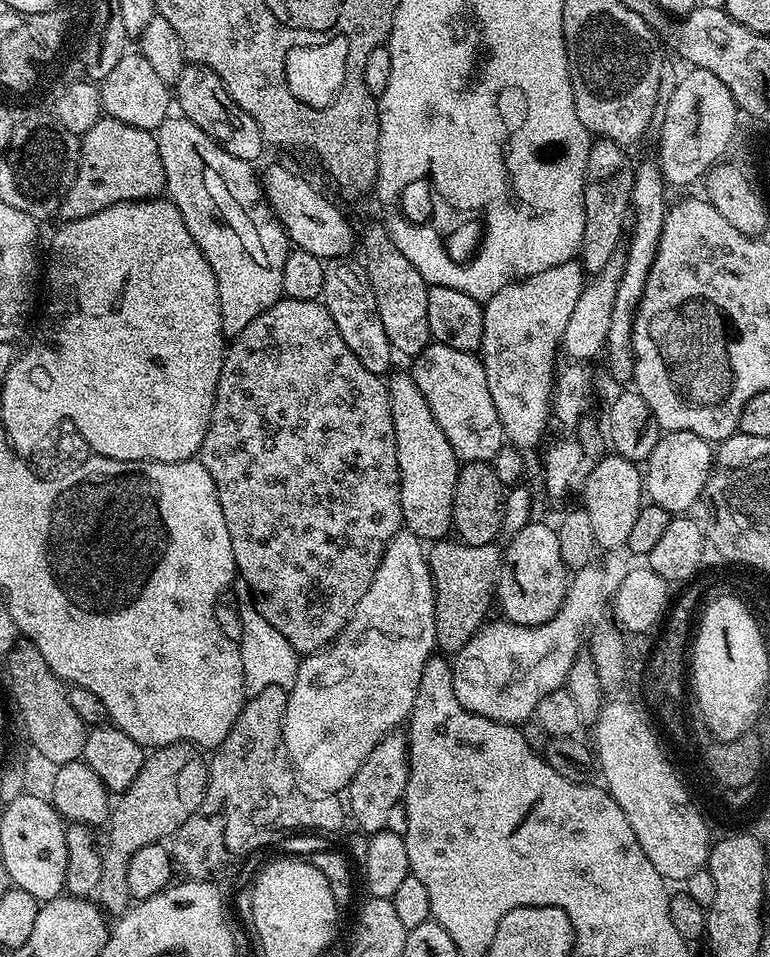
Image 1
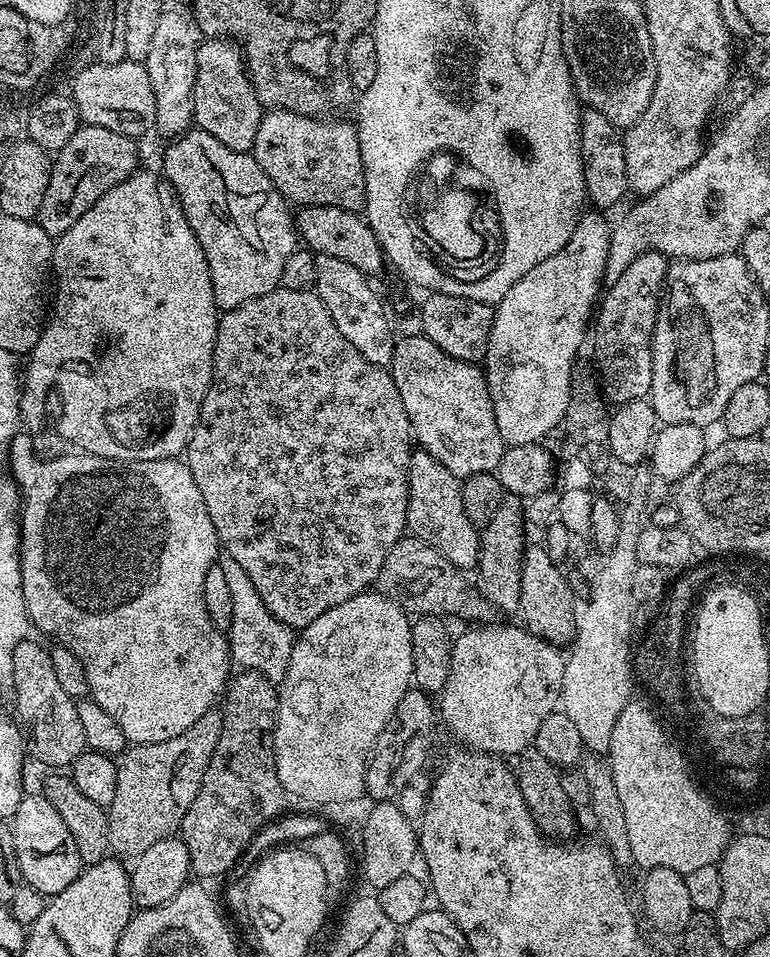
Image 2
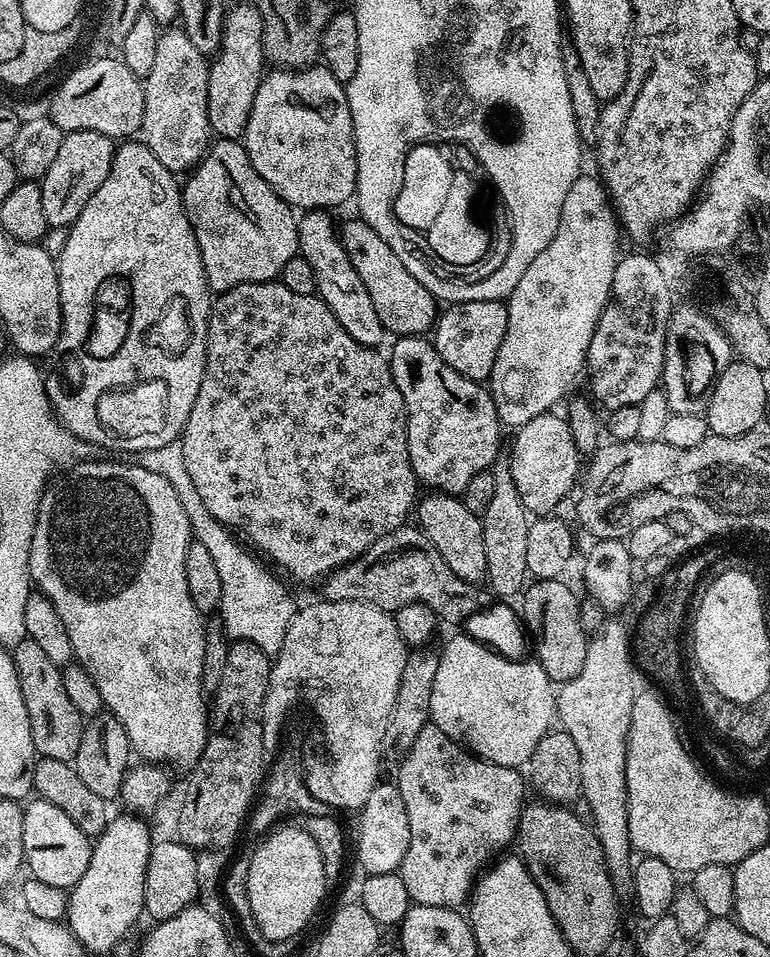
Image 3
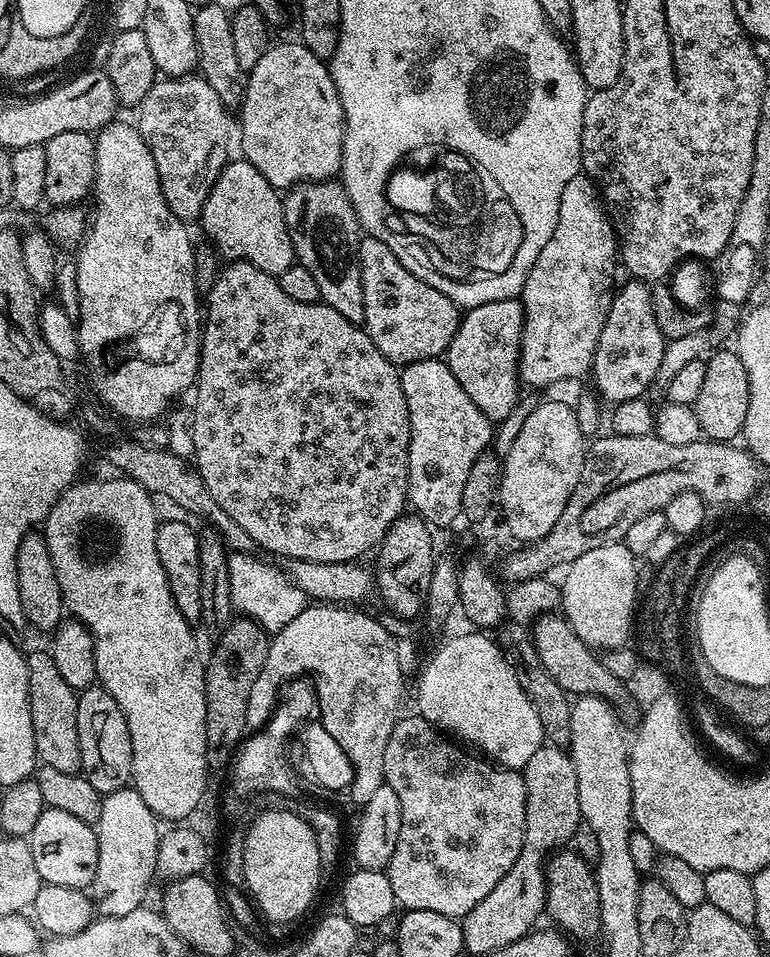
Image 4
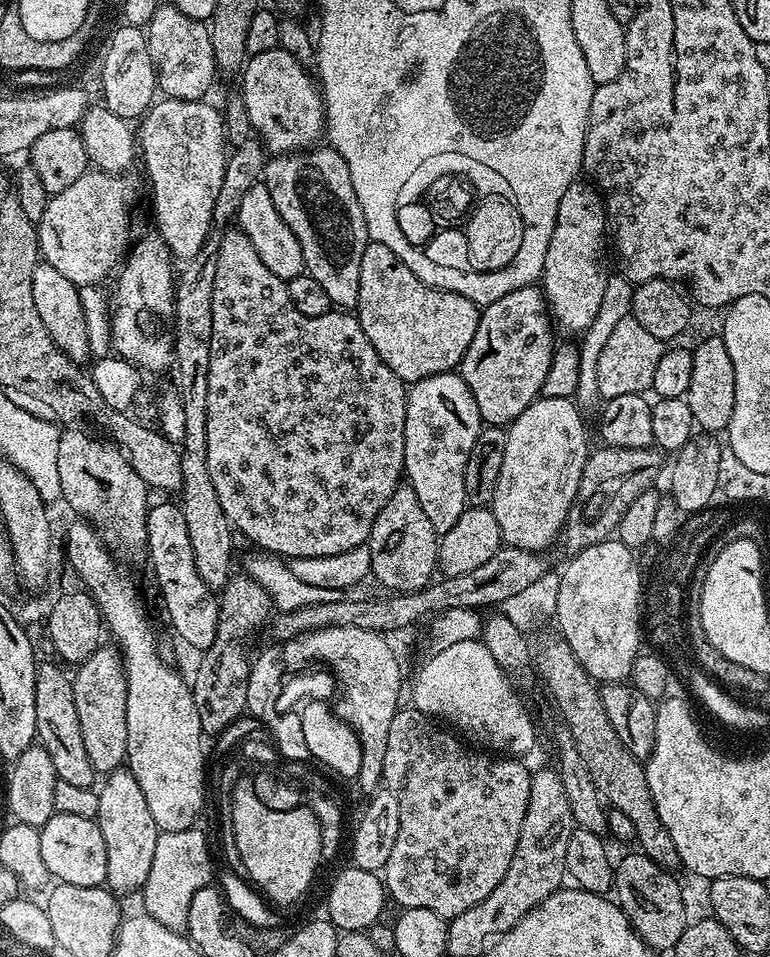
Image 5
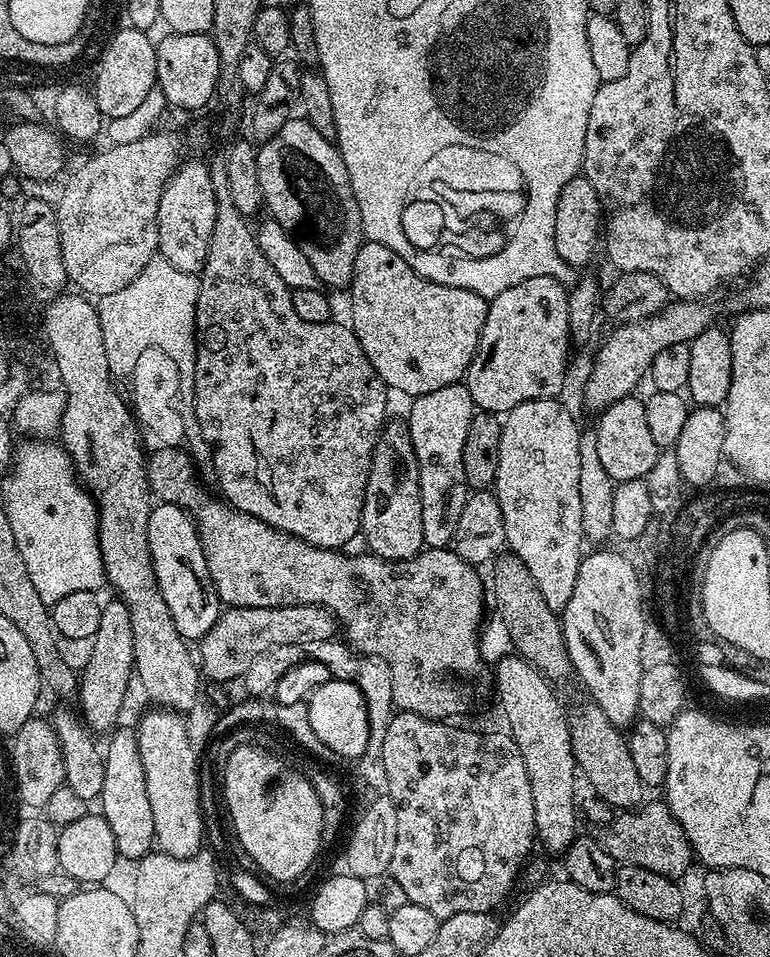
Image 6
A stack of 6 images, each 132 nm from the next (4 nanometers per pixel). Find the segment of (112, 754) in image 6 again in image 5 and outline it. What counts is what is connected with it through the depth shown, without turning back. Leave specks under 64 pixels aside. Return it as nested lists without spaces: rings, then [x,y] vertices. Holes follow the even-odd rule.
[[[121,766],[116,771],[107,773],[103,780],[98,788],[100,797],[95,821],[102,830],[102,842],[106,842],[106,884],[117,894],[136,894],[147,880],[161,831],[156,827],[154,814],[150,814],[150,806],[146,806],[138,778],[134,778],[127,767]]]

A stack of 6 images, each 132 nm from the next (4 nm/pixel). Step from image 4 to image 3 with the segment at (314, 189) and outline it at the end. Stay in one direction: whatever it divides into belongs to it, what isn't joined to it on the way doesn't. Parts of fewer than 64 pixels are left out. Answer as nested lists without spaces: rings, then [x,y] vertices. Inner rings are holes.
[[[308,210],[299,217],[296,229],[300,239],[299,255],[310,262],[314,270],[316,279],[316,290],[324,305],[338,318],[338,326],[367,348],[379,349],[380,343],[386,339],[386,333],[382,322],[378,322],[378,314],[374,314],[374,302],[370,302],[370,290],[362,283],[362,278],[358,278],[358,270],[346,258],[346,250],[340,241],[337,221],[332,221],[327,211]]]

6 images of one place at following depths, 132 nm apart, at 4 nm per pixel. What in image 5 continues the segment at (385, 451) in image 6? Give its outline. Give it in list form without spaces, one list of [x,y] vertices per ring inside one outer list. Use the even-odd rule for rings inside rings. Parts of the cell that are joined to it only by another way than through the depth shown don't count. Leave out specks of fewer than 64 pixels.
[[[410,486],[396,488],[386,506],[378,510],[367,546],[372,559],[372,576],[389,593],[417,592],[433,583],[432,571],[435,573],[438,568],[438,533],[430,526],[430,518],[426,518]]]

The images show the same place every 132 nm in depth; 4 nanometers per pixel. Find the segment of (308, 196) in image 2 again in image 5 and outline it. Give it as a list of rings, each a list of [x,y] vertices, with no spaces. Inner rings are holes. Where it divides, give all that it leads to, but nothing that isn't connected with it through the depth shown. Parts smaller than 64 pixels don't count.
[[[277,46],[257,56],[248,56],[242,69],[244,81],[239,91],[249,112],[252,131],[269,153],[303,152],[325,135],[324,98],[317,81],[311,75],[304,76],[304,68],[294,54],[286,54],[286,50]]]

